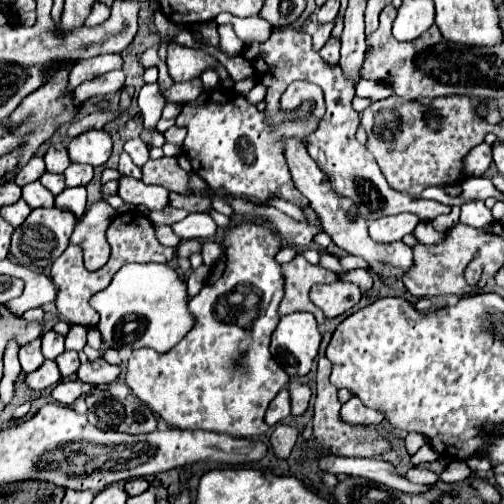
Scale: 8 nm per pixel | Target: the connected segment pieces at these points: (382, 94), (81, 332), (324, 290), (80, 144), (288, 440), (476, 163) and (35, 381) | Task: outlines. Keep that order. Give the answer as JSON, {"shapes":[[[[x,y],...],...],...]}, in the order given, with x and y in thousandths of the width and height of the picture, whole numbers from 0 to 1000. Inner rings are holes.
{"shapes":[[[[714,159],[706,167],[706,190],[726,190],[738,198],[754,198],[754,194],[770,194],[778,187],[778,175],[766,171],[754,159]]],[[[139,647],[131,663],[131,694],[159,698],[171,687],[171,651],[167,647]]],[[[659,560],[659,563],[631,563],[619,567],[615,595],[643,619],[647,631],[667,631],[694,615],[714,595],[714,571],[690,560]]],[[[175,258],[143,274],[131,294],[135,294],[135,310],[143,321],[206,329],[222,302],[222,278],[210,258]]],[[[552,841],[536,865],[536,881],[540,881],[540,893],[552,909],[571,909],[575,893],[583,889],[591,873],[591,853],[579,849],[579,845],[563,845],[563,841]]],[[[948,286],[944,294],[937,294],[937,302],[929,302],[929,310],[921,313],[921,329],[925,341],[921,353],[937,353],[937,349],[956,349],[960,337],[972,329],[976,321],[976,290],[968,286]]],[[[87,714],[87,722],[71,738],[52,738],[44,746],[48,746],[48,762],[60,774],[87,774],[95,766],[115,762],[123,750],[107,714]]]]}

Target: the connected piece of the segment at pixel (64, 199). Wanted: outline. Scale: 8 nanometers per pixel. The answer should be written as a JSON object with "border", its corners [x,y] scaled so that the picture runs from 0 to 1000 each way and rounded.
{"border":[[[167,369],[127,373],[111,389],[111,413],[139,417],[139,421],[147,421],[159,433],[167,425],[167,413],[171,413],[171,373]]]}

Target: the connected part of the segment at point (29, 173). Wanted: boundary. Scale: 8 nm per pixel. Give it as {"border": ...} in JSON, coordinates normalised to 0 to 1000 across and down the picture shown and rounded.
{"border":[[[63,310],[60,321],[36,341],[36,349],[28,353],[28,361],[32,361],[36,369],[52,369],[52,365],[75,357],[87,341],[91,341],[91,333],[87,333],[87,317],[83,317],[79,310]]]}

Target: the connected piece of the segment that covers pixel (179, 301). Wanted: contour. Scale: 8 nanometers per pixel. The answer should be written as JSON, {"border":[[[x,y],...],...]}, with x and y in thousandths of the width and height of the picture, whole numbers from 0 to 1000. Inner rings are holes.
{"border":[[[246,524],[218,556],[214,571],[183,587],[179,603],[198,623],[194,655],[206,683],[230,694],[294,687],[310,698],[333,698],[385,643],[373,619],[369,563],[333,524]]]}

